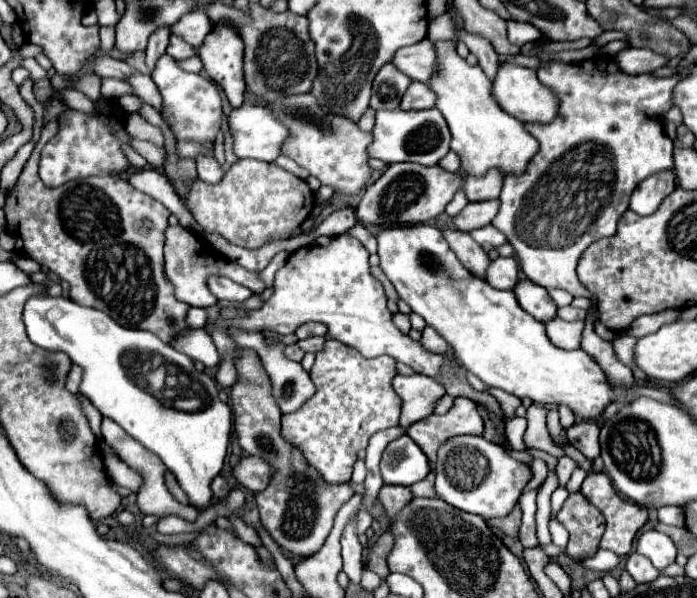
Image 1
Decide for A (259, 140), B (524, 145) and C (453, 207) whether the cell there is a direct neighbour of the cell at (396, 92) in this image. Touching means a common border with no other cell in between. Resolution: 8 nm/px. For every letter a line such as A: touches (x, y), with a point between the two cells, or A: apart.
A: apart
B: apart
C: apart

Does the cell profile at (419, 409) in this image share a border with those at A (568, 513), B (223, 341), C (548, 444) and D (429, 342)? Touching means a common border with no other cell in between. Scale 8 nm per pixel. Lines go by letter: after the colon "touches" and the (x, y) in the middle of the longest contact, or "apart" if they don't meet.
A: apart
B: touches (427, 376)
C: apart
D: apart

